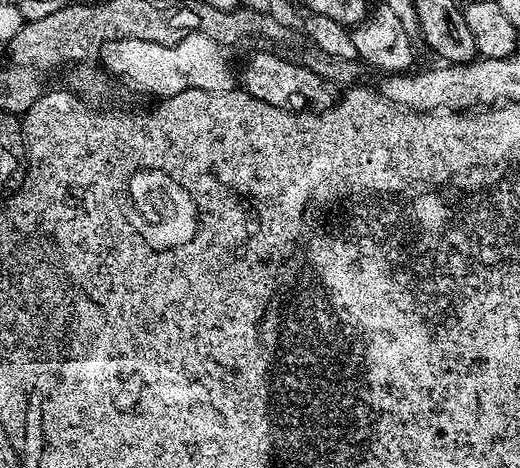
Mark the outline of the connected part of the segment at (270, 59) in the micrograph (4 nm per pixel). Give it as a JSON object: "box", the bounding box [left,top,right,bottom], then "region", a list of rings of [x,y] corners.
{"box":[239,52,339,112],"region":[[[257,52],[239,70],[239,84],[248,96],[259,98],[259,102],[267,102],[267,106],[275,106],[288,112],[322,112],[334,103],[339,96],[338,85],[327,82],[327,78],[319,78],[319,74],[311,74],[296,59],[284,60],[273,52]]]}

